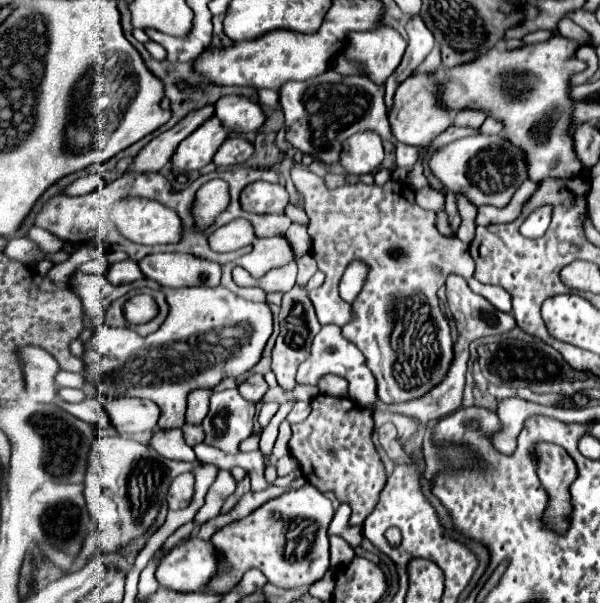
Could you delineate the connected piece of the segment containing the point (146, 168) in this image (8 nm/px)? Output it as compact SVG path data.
M213 104L197 108L193 112L189 112L181 122L177 122L173 128L165 130L163 134L159 134L157 138L153 138L135 158L133 166L129 170L135 172L159 172L163 166L169 164L171 156L175 154L177 146L195 132L195 128L199 128L207 118L211 118L215 114Z

